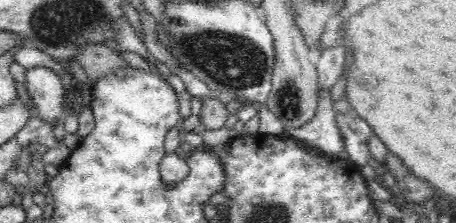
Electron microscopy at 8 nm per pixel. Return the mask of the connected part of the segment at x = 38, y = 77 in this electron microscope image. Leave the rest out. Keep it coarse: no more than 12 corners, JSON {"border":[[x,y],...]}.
{"border":[[30,67],[24,84],[39,117],[54,125],[66,113],[61,77]]}

